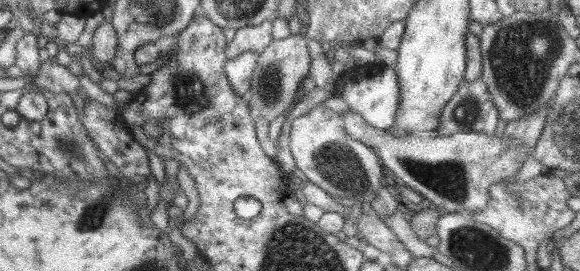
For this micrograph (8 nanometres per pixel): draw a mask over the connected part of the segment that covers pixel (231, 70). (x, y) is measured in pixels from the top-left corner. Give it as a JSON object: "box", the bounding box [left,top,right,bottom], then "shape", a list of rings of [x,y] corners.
{"box":[224,51,257,98],"shape":[[[253,51],[247,52],[233,59],[226,59],[224,73],[231,83],[231,89],[239,97],[246,98],[251,88],[251,78],[257,66],[257,56]]]}

